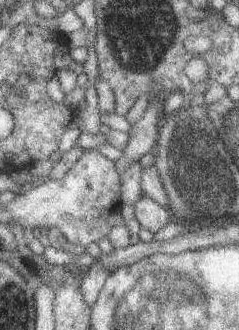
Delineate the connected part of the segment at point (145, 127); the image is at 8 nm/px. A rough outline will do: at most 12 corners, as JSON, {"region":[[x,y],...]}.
{"region":[[153,96],[132,125],[130,144],[116,161],[125,175],[143,156],[156,153],[166,101]]}

